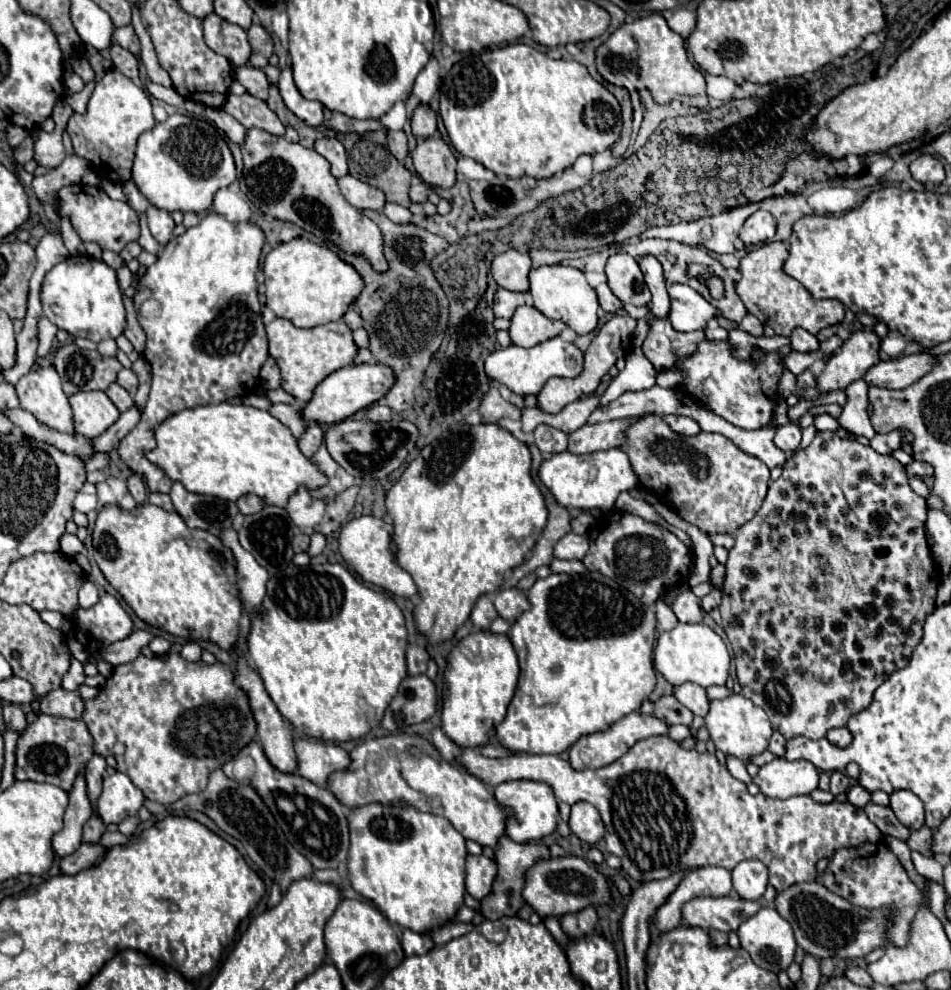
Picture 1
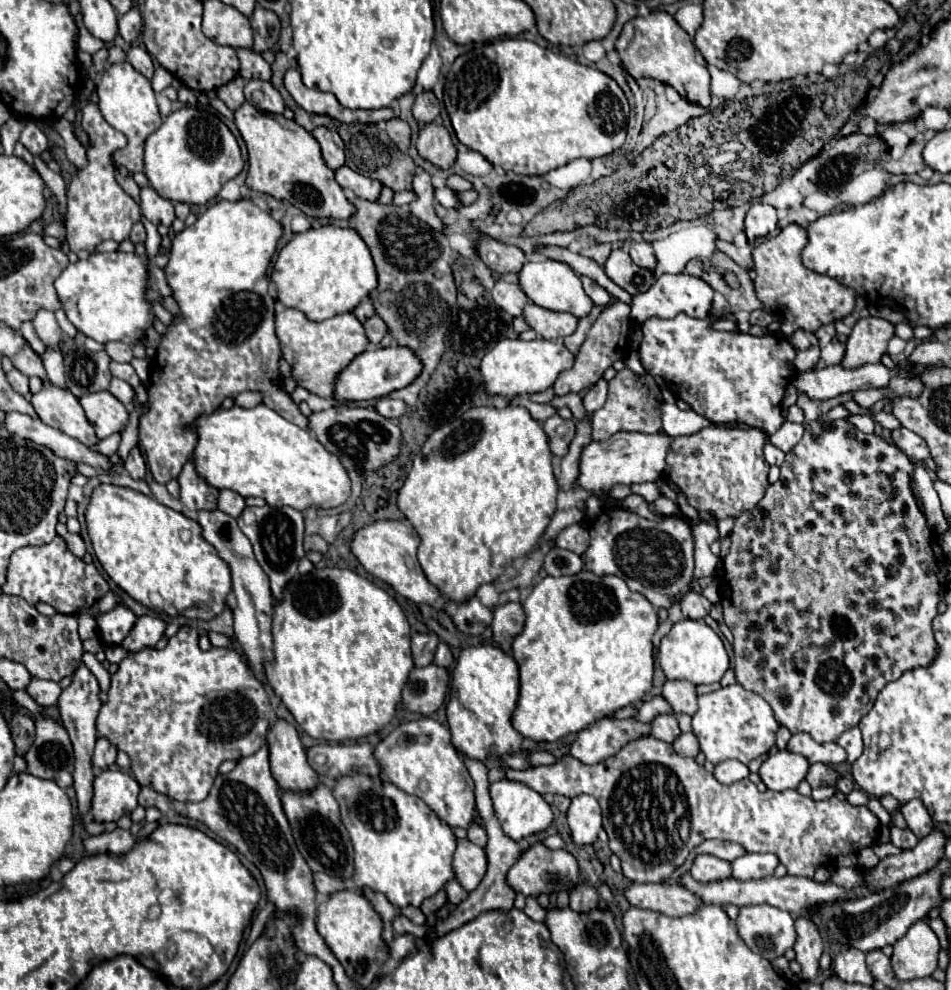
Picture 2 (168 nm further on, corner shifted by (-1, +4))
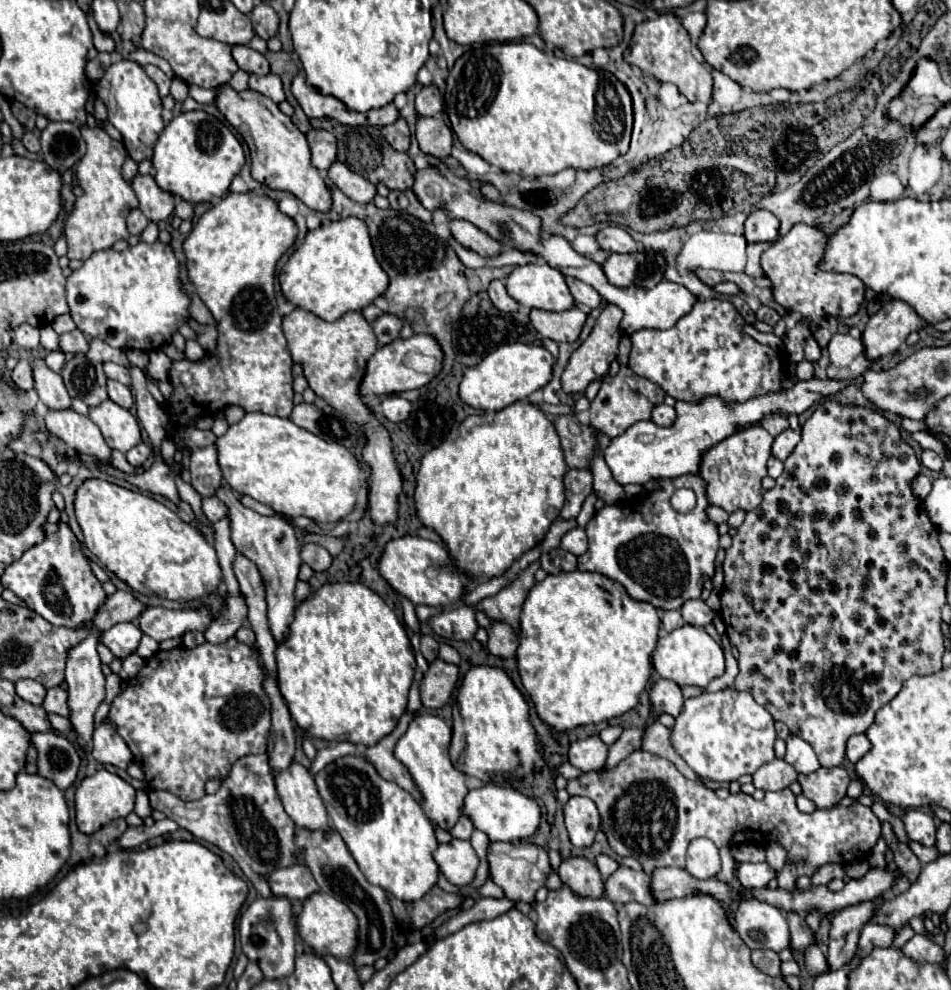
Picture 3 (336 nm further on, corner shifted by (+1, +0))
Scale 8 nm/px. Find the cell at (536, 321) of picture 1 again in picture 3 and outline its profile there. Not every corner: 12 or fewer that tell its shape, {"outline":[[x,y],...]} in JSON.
{"outline":[[578,307],[530,311],[532,327],[556,343],[576,341],[586,315]]}

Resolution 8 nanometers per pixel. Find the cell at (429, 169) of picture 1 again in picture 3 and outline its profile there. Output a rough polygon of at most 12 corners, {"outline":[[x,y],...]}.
{"outline":[[420,117],[420,151],[446,159],[452,131],[442,119]]}

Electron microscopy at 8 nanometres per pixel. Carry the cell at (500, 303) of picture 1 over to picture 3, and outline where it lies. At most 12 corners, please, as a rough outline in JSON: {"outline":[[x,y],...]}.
{"outline":[[504,281],[488,287],[492,303],[504,313],[518,311],[520,303],[508,295]]}

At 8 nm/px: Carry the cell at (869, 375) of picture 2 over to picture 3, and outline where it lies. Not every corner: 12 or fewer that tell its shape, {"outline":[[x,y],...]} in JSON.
{"outline":[[856,379],[794,383],[728,405],[676,401],[606,445],[620,485],[698,473],[702,453],[766,413],[802,413]]}

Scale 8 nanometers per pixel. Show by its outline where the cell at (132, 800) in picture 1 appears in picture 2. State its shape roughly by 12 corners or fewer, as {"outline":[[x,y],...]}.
{"outline":[[104,769],[94,779],[90,813],[118,821],[138,805],[132,775]]}

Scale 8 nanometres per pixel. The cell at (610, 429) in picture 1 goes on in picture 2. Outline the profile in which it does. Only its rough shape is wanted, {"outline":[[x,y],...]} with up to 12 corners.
{"outline":[[630,369],[608,381],[592,413],[592,439],[658,433],[662,395],[652,375]]}

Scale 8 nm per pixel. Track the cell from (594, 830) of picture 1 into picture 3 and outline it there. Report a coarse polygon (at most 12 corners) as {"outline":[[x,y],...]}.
{"outline":[[570,797],[564,819],[574,847],[590,847],[600,829],[596,803]]}

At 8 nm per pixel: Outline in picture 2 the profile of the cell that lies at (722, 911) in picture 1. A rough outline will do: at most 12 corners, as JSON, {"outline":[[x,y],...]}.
{"outline":[[630,883],[634,907],[670,917],[694,913],[702,901],[678,883]]}

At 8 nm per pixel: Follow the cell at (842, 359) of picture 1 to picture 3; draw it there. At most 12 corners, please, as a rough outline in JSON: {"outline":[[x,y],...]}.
{"outline":[[904,301],[886,303],[862,331],[864,355],[892,355],[926,323]]}

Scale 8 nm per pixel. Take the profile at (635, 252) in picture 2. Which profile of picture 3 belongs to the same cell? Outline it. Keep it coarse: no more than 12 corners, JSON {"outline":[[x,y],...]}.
{"outline":[[620,227],[596,235],[610,253],[638,253],[636,241]]}

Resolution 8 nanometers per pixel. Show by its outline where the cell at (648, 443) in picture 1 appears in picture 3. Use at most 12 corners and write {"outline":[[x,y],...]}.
{"outline":[[752,425],[702,453],[708,503],[756,509],[774,437]]}

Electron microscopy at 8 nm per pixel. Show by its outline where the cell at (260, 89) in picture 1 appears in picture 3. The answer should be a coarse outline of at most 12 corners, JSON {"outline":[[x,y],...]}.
{"outline":[[234,45],[232,57],[246,73],[268,75],[270,67],[264,55]]}

